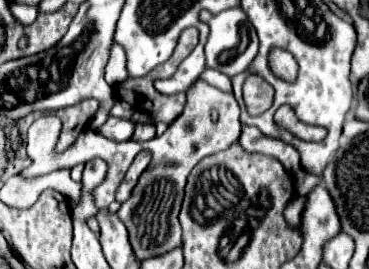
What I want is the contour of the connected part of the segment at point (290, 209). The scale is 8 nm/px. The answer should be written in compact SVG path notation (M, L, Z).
M294 195L294 199L286 205L284 219L286 219L286 223L290 223L290 227L298 227L300 215L302 215L302 209L304 209L302 205L304 205L304 197L302 195Z

